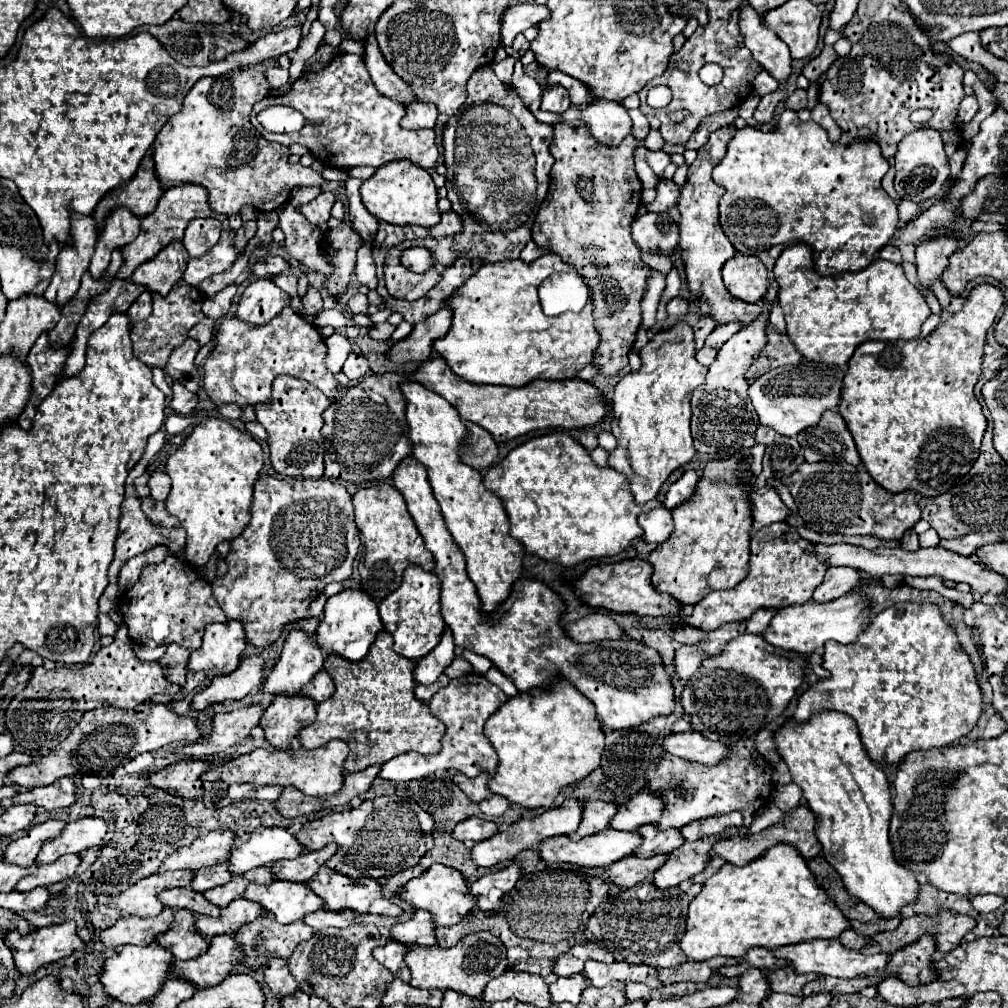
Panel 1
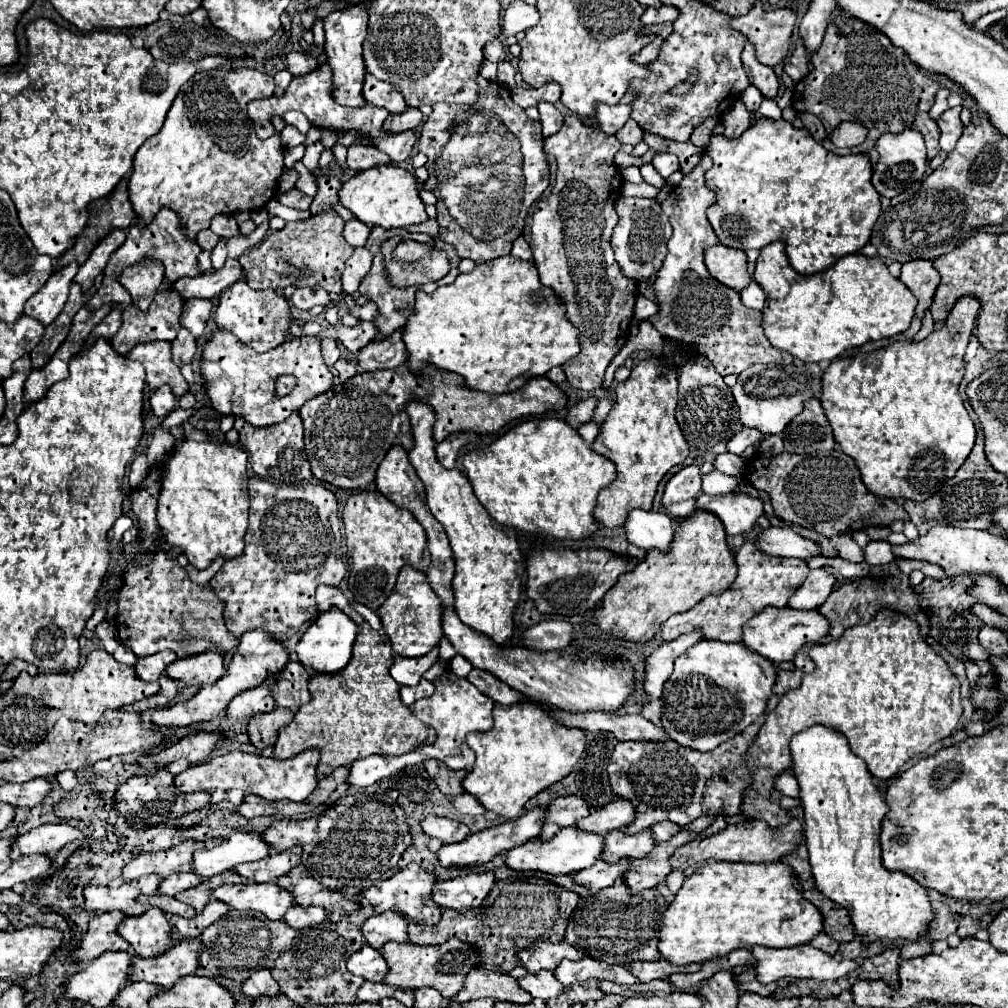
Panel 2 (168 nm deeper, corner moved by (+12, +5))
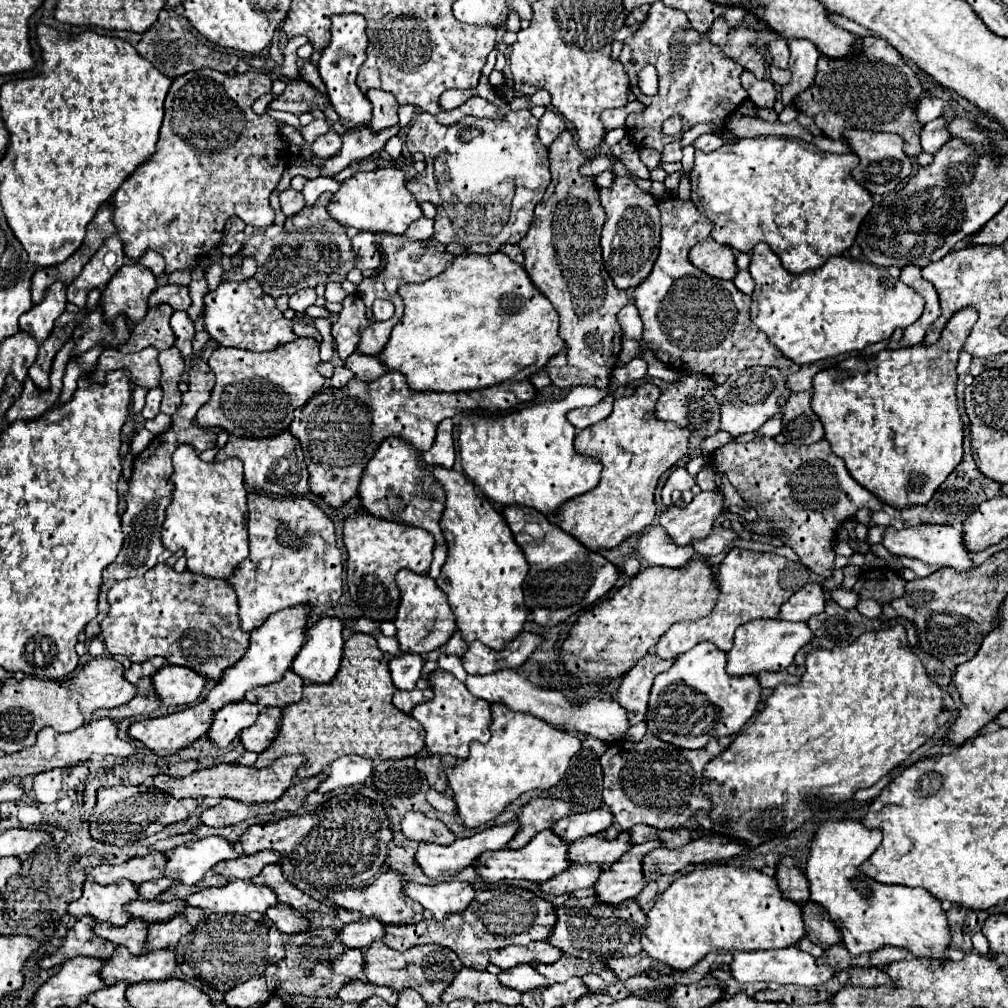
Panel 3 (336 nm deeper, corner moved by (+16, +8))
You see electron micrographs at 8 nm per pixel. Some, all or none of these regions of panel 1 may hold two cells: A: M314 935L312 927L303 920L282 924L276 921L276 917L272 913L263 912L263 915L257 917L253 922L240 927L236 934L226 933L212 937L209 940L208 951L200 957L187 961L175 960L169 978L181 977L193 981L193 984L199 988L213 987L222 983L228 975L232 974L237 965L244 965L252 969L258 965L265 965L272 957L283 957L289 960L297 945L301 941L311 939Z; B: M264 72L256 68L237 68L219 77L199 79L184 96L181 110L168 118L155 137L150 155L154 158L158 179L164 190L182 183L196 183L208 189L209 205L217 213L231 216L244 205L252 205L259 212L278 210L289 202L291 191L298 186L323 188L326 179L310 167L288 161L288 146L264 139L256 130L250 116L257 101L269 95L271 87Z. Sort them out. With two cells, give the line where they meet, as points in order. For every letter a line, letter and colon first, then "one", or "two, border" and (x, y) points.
A: two, border (235, 934), (235, 939), (240, 944), (243, 952), (240, 960), (241, 964)
B: one

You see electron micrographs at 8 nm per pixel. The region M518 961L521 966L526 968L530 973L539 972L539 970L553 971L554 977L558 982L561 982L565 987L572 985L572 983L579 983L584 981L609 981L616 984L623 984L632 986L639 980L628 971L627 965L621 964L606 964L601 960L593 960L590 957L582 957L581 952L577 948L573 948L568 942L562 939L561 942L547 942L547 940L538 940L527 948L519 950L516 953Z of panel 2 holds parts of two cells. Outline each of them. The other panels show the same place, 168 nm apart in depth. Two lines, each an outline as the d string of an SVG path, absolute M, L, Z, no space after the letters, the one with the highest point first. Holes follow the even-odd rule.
M564 939L555 943L538 940L527 948L519 950L516 956L521 966L530 973L539 970L554 971L564 959L572 961L582 959L581 952L570 946Z
M582 957L581 960L572 961L564 959L553 971L554 977L565 987L572 983L584 981L609 981L616 984L632 986L639 980L628 971L627 965L606 964L601 960Z

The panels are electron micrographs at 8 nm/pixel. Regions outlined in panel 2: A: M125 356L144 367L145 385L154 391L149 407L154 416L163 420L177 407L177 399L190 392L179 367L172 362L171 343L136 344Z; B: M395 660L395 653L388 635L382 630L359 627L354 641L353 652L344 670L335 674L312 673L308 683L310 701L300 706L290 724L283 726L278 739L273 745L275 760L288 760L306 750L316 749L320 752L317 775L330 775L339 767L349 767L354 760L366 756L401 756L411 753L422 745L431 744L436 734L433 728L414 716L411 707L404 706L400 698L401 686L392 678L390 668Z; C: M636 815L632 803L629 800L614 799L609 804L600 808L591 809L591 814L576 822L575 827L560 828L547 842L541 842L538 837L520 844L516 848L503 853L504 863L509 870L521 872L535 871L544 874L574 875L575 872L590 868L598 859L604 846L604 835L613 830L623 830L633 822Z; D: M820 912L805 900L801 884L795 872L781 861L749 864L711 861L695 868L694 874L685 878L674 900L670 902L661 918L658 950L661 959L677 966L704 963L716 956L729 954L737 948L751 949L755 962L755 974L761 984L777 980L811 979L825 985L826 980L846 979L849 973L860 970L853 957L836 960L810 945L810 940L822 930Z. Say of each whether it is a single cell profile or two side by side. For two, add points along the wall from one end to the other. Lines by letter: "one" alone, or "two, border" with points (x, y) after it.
A: two, border (155, 391), (158, 387), (166, 385), (177, 398)
B: one
C: two, border (575, 826), (577, 829), (586, 832), (591, 831), (602, 837)
D: two, border (808, 943), (788, 947), (767, 947), (756, 944), (751, 949)

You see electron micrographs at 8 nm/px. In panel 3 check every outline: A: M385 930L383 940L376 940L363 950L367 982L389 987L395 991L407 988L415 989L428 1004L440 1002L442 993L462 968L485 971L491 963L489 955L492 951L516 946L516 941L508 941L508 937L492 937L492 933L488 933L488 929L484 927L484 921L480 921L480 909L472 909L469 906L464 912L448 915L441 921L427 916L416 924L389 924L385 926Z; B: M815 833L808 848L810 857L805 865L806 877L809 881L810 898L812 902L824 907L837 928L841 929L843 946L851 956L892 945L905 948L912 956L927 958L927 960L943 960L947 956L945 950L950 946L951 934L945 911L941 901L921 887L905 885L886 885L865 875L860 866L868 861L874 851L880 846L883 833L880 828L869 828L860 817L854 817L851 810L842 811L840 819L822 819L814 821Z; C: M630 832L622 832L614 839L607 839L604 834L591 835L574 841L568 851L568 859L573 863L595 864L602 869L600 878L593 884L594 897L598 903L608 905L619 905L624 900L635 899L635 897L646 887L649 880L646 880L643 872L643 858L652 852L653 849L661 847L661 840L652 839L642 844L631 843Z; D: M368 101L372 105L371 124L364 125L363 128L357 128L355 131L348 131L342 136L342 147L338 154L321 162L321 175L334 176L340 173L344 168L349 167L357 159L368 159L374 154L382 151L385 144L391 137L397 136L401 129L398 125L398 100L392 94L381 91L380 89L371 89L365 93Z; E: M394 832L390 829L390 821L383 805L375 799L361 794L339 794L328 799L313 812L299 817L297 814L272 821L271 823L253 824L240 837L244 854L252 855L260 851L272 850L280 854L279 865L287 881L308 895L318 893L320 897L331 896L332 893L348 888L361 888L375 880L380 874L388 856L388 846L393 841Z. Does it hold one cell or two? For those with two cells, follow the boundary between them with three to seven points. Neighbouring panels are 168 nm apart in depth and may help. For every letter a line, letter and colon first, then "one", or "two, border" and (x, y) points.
A: two, border (383, 940), (397, 950), (406, 950), (424, 943), (448, 946), (464, 967)
B: one
C: two, border (633, 844), (624, 854), (602, 869)
D: two, border (370, 124), (369, 126), (374, 131), (380, 131), (393, 124), (397, 124)
E: one

